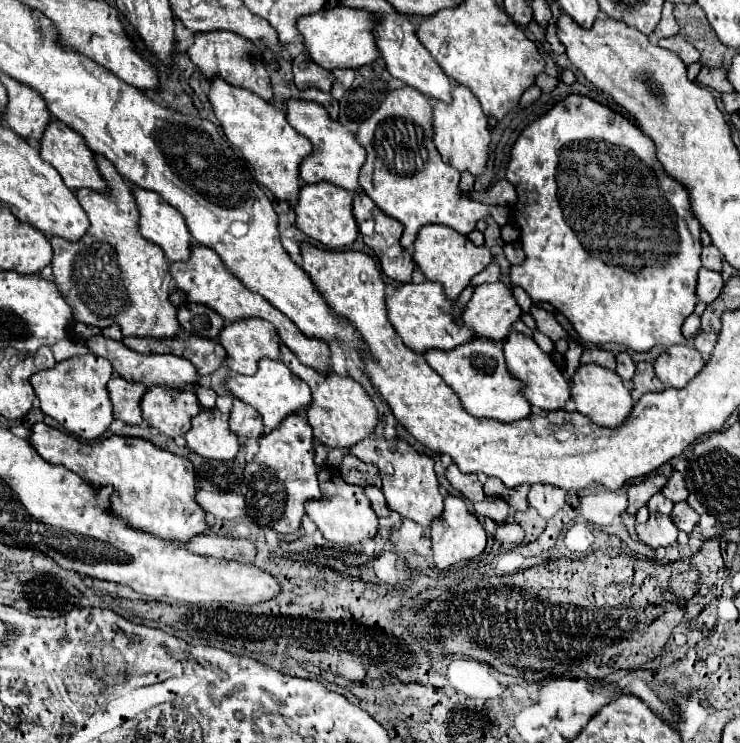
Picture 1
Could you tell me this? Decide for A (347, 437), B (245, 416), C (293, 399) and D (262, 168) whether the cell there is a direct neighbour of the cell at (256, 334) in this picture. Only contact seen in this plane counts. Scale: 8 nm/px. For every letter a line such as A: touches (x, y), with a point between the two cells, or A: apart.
A: touches (279, 351)
B: apart
C: touches (257, 367)
D: apart

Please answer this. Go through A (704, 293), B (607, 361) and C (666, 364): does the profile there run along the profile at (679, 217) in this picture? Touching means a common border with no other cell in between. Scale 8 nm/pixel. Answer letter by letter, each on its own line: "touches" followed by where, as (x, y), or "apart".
A: touches (696, 284)
B: touches (593, 346)
C: touches (673, 345)

